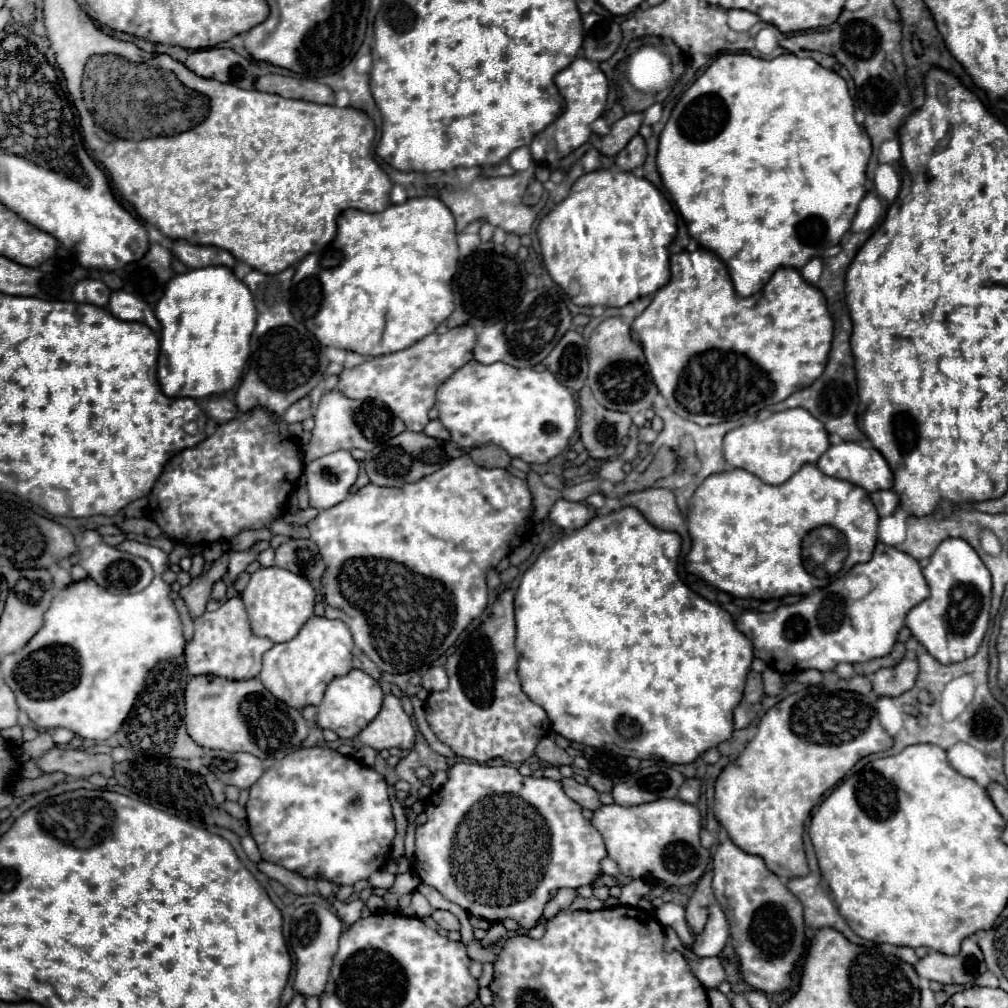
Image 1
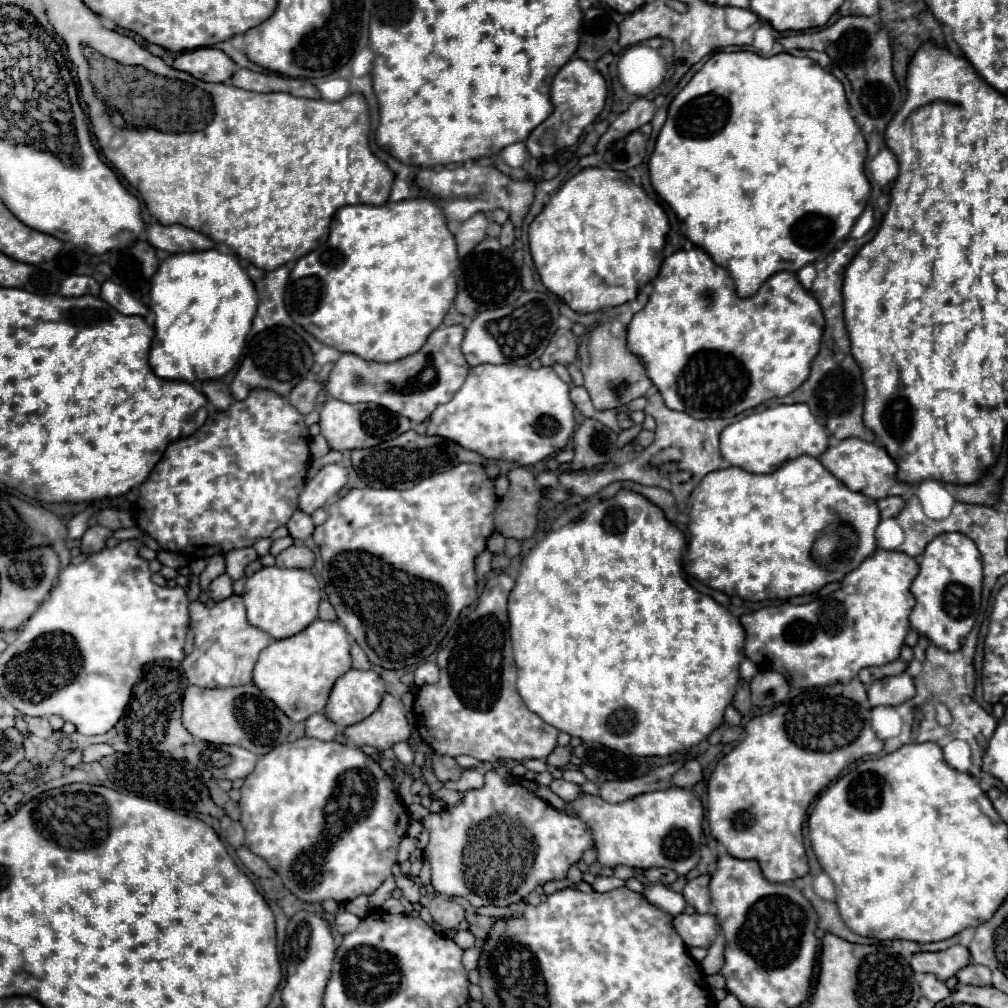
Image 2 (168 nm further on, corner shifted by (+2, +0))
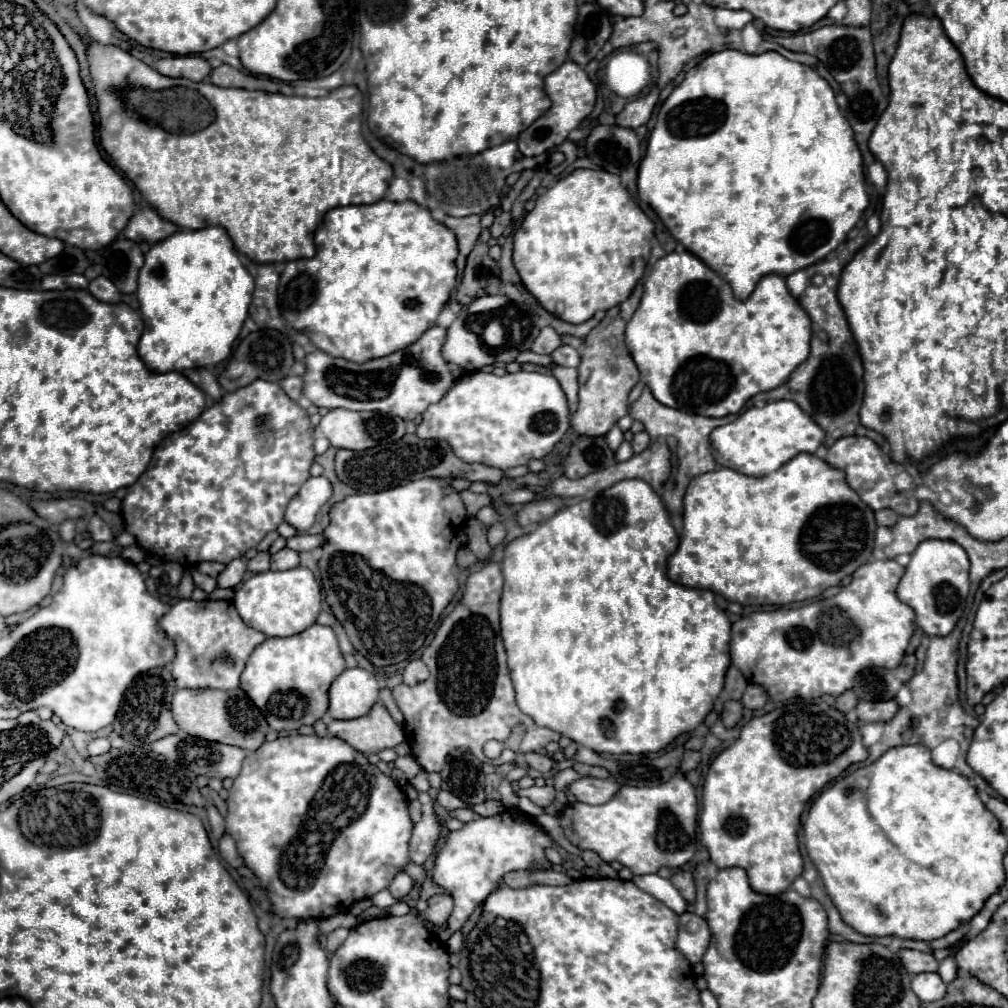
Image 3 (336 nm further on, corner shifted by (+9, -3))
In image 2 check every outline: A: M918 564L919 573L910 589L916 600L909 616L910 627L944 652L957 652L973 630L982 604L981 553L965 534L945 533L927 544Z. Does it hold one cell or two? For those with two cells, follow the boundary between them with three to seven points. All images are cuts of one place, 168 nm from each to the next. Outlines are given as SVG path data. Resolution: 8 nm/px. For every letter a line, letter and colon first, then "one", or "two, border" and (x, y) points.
A: one

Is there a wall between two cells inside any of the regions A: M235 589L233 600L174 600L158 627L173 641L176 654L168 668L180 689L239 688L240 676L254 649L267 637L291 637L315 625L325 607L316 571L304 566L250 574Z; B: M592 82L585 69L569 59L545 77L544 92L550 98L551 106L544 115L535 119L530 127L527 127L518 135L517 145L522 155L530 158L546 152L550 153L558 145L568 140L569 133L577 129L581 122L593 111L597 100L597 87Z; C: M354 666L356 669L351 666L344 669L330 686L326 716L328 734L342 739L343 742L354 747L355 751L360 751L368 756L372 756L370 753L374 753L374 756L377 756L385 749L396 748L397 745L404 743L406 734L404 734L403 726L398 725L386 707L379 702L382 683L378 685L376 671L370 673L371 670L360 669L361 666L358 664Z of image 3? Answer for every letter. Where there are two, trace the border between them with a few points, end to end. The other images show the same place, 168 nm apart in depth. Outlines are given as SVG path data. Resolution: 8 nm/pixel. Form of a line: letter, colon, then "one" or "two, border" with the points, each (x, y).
A: two, border (233, 600), (233, 605), (239, 616), (249, 626), (259, 630), (266, 637)
B: one
C: two, border (378, 702), (360, 717), (326, 719)

